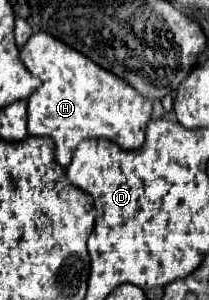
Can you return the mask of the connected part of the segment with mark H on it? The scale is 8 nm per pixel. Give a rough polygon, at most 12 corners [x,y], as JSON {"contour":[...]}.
{"contour":[[42,31],[28,133],[70,165],[84,139],[144,143],[152,101]]}

